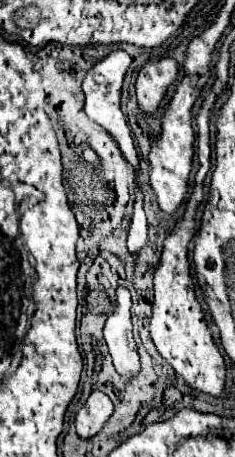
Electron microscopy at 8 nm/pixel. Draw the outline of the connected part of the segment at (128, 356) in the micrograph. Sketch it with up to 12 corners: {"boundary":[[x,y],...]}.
{"boundary":[[116,289],[104,339],[124,377],[140,369],[132,339],[130,291]]}

